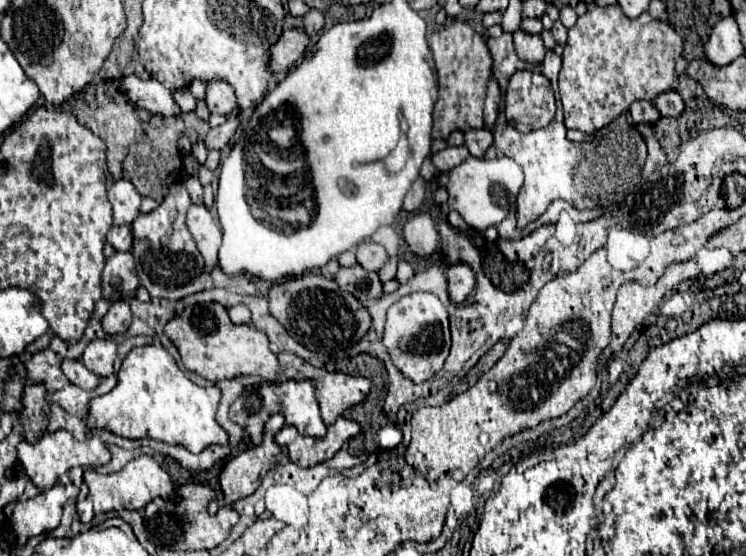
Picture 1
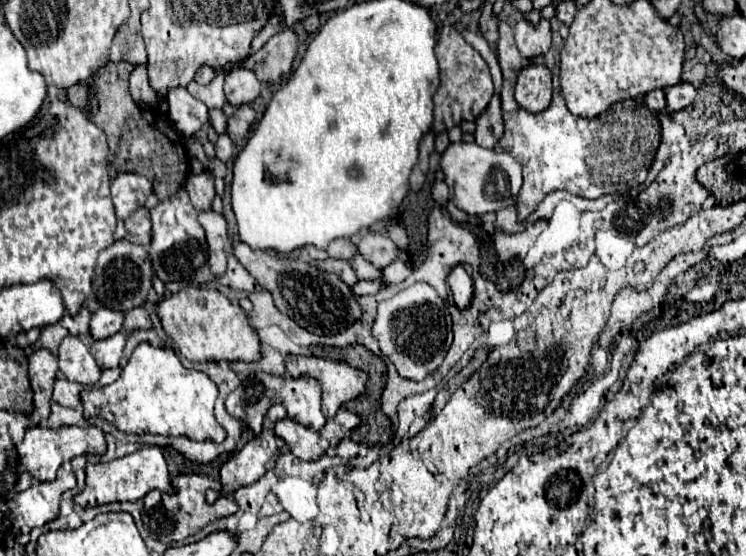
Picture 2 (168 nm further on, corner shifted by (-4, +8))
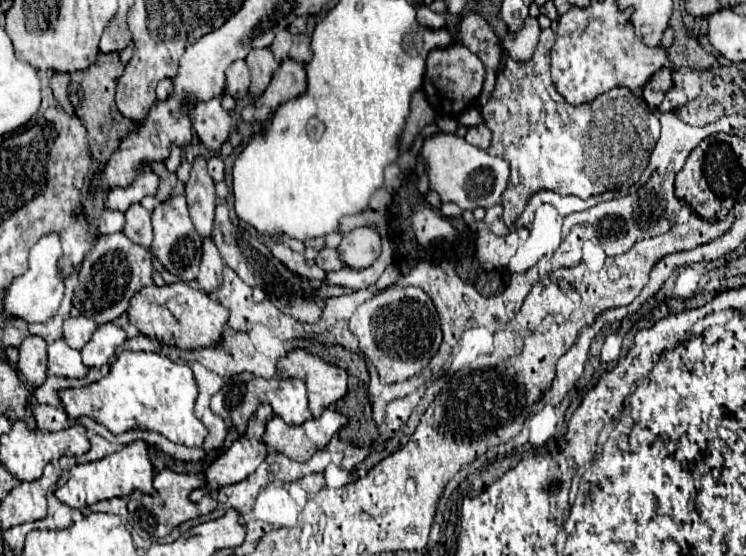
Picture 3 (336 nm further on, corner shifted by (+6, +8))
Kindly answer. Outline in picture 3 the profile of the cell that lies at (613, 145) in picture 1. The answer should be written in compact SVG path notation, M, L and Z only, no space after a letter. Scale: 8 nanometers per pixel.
M544 29L536 53L530 61L522 63L506 57L504 69L498 73L496 79L496 89L488 103L482 107L484 123L492 131L492 143L488 147L488 153L504 157L510 163L512 171L512 185L502 193L504 223L508 227L512 227L512 223L520 217L528 199L542 189L550 189L560 195L576 195L580 199L588 199L590 195L614 191L620 187L622 191L626 191L640 179L642 171L646 169L660 131L660 123L648 109L648 103L642 97L636 97L630 89L612 89L608 93L602 93L602 97L594 103L570 107L558 95L550 79L550 49L554 41L554 31Z

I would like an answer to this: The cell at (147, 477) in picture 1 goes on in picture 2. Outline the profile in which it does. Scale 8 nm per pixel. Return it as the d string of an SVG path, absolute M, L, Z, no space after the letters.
M156 445L142 447L136 453L116 459L116 461L96 463L96 465L88 463L86 465L86 487L80 495L76 495L74 503L78 503L82 507L92 507L92 503L104 505L104 503L114 503L114 501L138 501L152 489L170 491L168 467L166 467L160 447L156 447Z

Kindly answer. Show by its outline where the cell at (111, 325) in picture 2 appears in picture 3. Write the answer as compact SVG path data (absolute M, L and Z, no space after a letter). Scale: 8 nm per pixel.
M84 315L70 317L64 323L64 341L74 349L82 349L92 339L96 329L98 325L94 319L88 319Z

